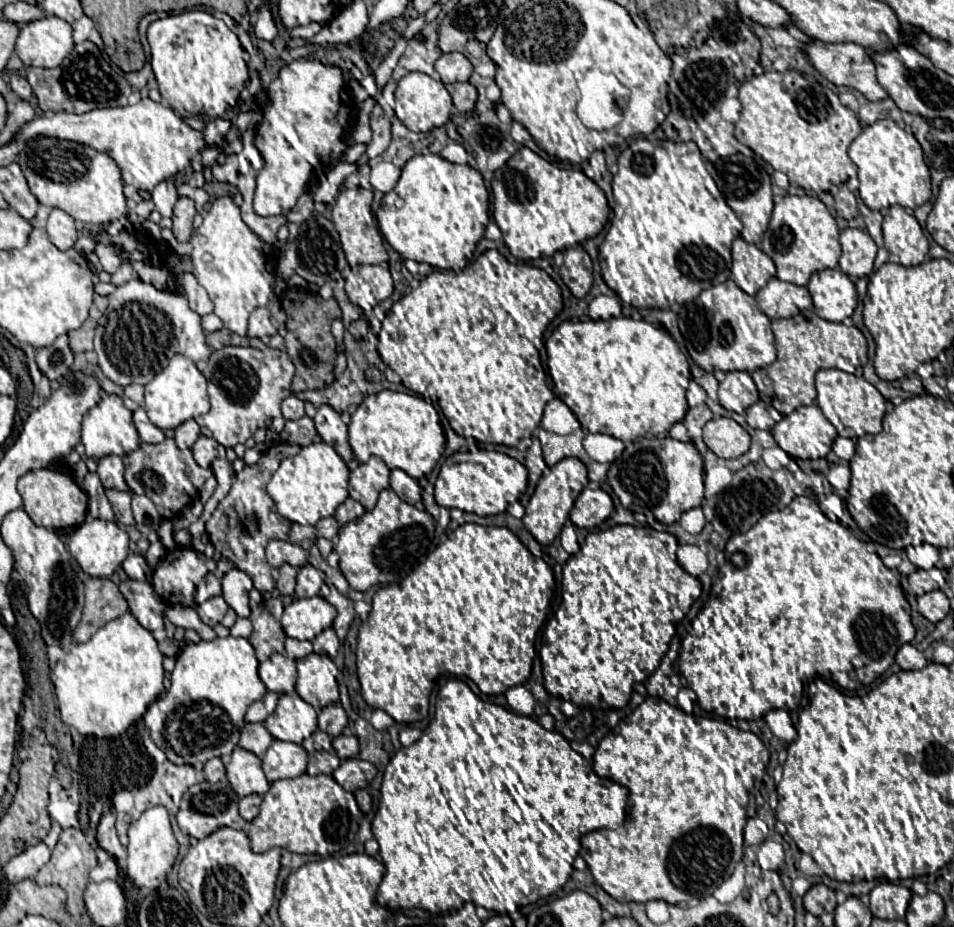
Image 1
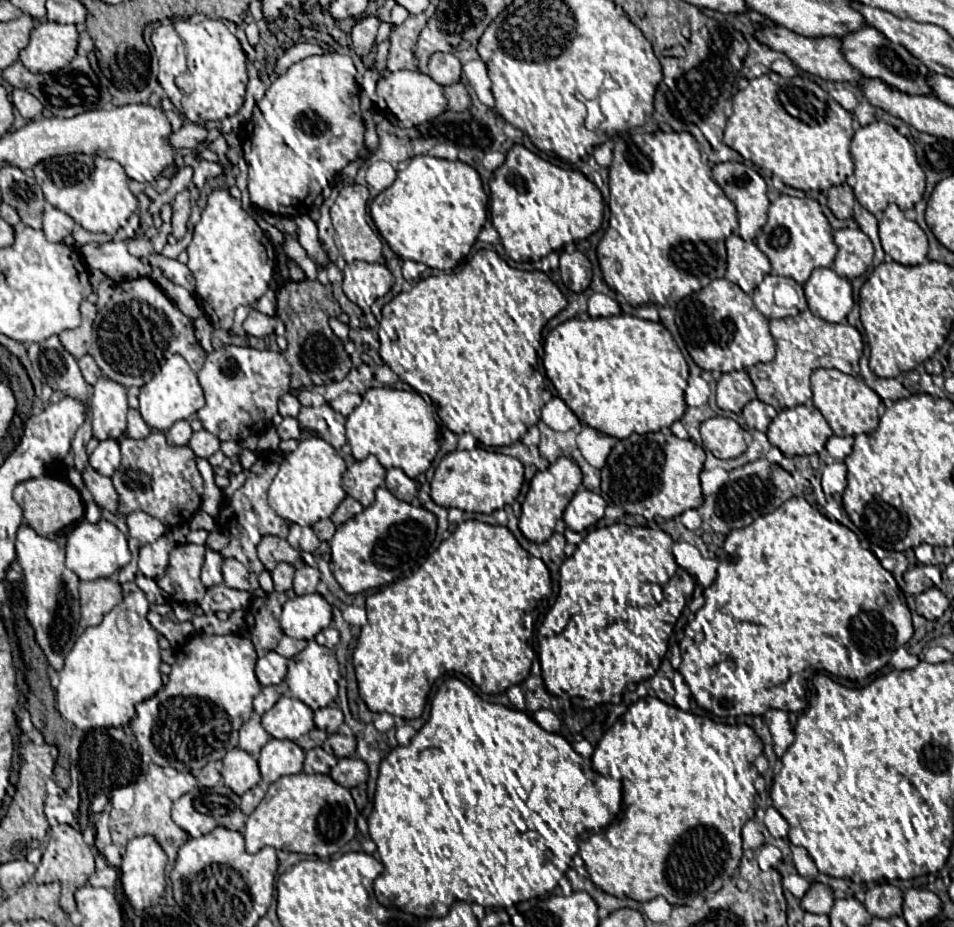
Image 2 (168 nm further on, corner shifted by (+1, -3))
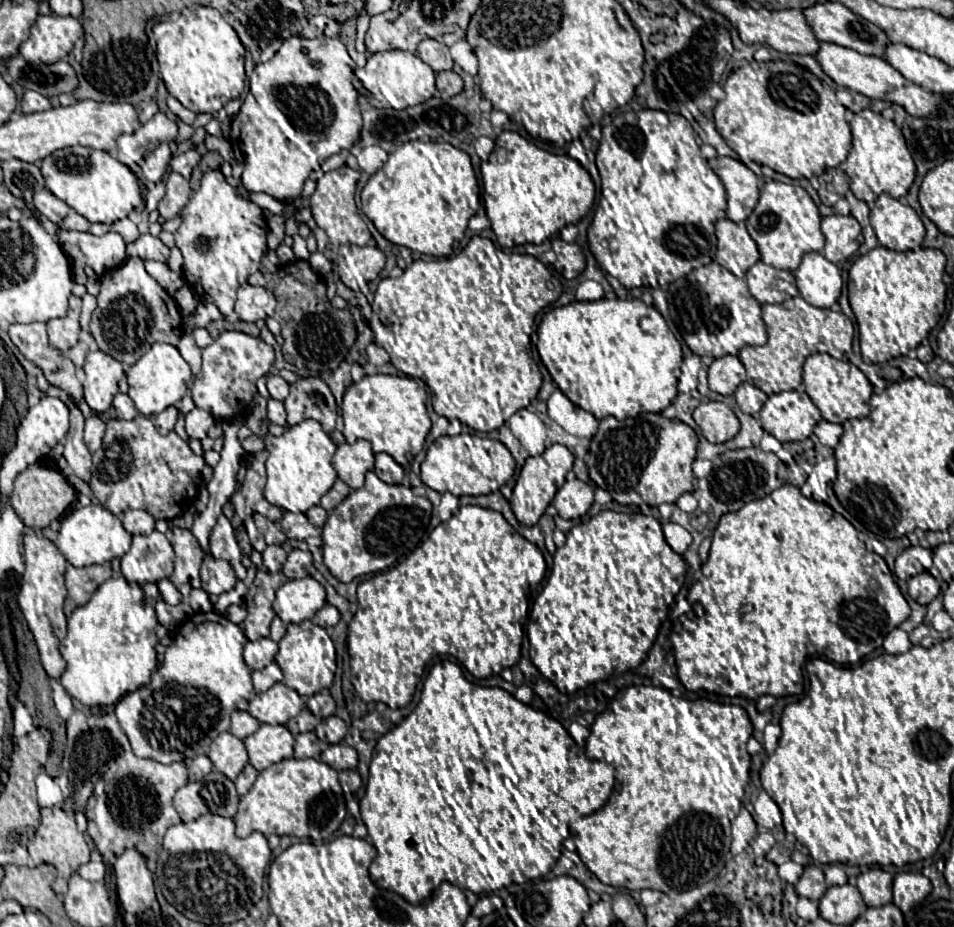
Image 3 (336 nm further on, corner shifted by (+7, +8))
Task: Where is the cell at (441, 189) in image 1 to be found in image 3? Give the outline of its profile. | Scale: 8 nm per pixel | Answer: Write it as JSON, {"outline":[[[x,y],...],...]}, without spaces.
{"outline":[[[420,140],[398,146],[382,172],[370,176],[360,198],[364,214],[386,240],[434,258],[452,252],[452,244],[464,238],[468,220],[481,206],[470,156],[452,144]]]}

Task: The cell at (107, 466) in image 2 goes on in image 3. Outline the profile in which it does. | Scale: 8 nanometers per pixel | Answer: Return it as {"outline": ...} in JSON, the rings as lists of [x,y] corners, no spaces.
{"outline":[[[90,416],[86,420],[86,428],[84,428],[84,442],[88,446],[90,452],[96,452],[100,450],[100,444],[104,440],[104,428],[106,424],[98,418],[98,416]]]}

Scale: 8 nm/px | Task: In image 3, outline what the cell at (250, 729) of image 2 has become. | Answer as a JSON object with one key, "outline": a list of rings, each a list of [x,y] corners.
{"outline":[[[242,710],[232,712],[230,732],[232,732],[236,738],[244,740],[244,738],[250,736],[252,732],[256,732],[256,728],[260,728],[260,722],[258,722],[254,716],[250,716],[248,712],[242,712]]]}

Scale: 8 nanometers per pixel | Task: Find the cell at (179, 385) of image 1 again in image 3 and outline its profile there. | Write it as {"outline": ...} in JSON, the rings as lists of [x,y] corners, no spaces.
{"outline":[[[154,344],[128,372],[128,396],[134,400],[136,408],[144,416],[160,414],[164,408],[174,406],[184,398],[192,384],[192,372],[188,362],[180,356],[178,348],[172,344]]]}

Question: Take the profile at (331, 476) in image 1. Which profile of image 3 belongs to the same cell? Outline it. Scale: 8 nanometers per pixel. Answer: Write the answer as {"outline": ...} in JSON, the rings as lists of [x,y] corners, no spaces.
{"outline":[[[304,420],[296,426],[288,426],[282,436],[270,436],[266,450],[270,456],[266,460],[268,482],[264,498],[288,512],[306,512],[308,508],[320,504],[320,498],[336,480],[336,470],[330,462],[336,452],[336,444],[322,430],[322,426],[316,420]]]}

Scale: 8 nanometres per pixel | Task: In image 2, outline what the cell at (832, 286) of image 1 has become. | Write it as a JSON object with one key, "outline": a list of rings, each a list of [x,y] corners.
{"outline":[[[828,267],[812,271],[804,283],[804,293],[810,311],[830,323],[840,323],[854,307],[850,281]]]}

